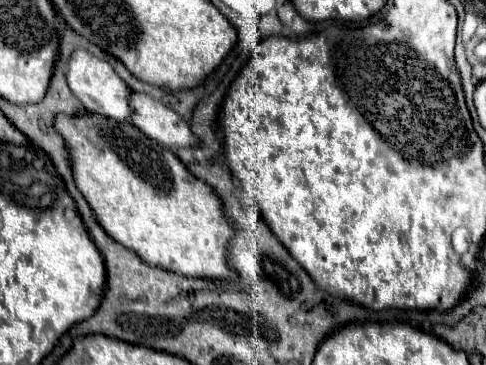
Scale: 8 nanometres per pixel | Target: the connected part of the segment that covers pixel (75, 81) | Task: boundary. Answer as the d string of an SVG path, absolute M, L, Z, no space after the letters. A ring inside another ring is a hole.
M75 49L69 57L69 67L67 67L67 85L73 91L73 95L81 101L81 105L87 111L95 111L99 115L111 117L111 119L119 119L119 121L127 121L131 115L129 103L127 103L127 95L129 95L129 87L127 83L123 83L123 79L119 79L119 75L115 73L115 69L105 63L103 59L99 59L97 55L85 51L85 49Z

